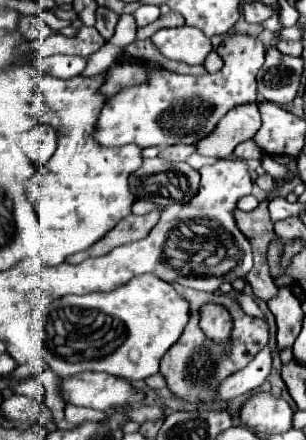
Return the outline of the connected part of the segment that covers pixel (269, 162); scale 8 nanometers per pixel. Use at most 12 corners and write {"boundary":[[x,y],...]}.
{"boundary":[[272,156],[260,158],[266,174],[282,178],[288,174],[286,166],[278,164]]}

